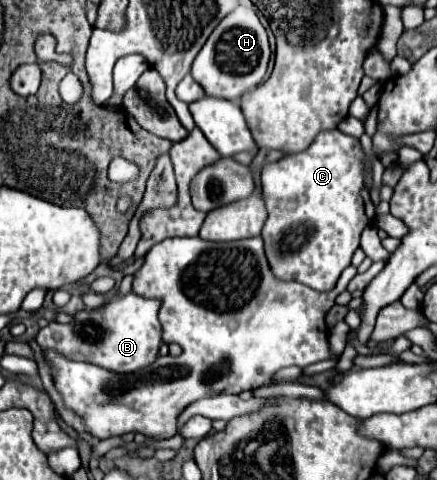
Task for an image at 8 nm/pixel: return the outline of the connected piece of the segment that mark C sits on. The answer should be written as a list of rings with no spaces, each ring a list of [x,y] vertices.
[[[327,130],[319,134],[307,150],[289,154],[279,162],[265,164],[261,180],[263,200],[269,216],[261,236],[265,240],[267,260],[271,262],[271,270],[275,270],[277,278],[297,280],[319,292],[327,292],[335,286],[341,272],[351,264],[353,252],[359,248],[363,228],[373,222],[373,214],[369,210],[369,192],[363,184],[365,162],[371,164],[371,158],[363,154],[357,138],[339,130]]]

